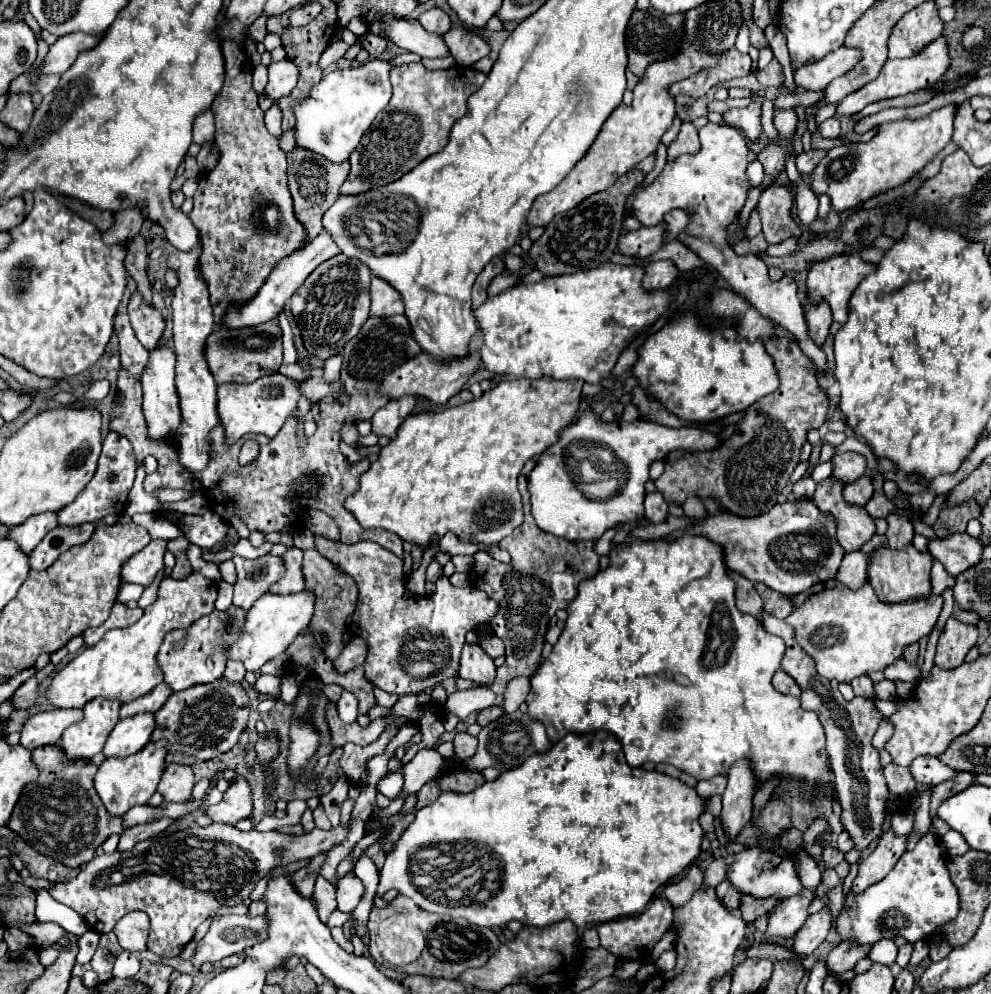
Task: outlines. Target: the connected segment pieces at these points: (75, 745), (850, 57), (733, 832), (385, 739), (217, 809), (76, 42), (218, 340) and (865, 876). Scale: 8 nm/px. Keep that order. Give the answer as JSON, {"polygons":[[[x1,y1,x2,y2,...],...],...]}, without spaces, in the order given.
{"polygons":[[[96,698,84,706,84,720,64,730,60,746,68,758,92,758,102,752,112,728,120,720,120,702]],[[840,46,836,52,830,52,824,60,796,70,794,80,804,90,814,90,814,92,824,90,834,78,854,68,858,60,860,60,860,52,856,52,854,48]],[[734,764,728,774,728,786,722,794,722,814,720,822,728,842,734,842,740,830,752,818,752,796,756,792,756,780,748,772,748,764]],[[390,724,386,726,386,730,380,734,380,738,368,746,356,746,352,742,344,744,344,754,340,758,340,766,346,774,346,778,354,784,354,786,362,786,368,780,368,770,366,770,366,762,378,754,384,752,384,748,388,746,388,742,398,734,398,726]],[[238,776,230,782,230,788,224,792,224,798,216,806,208,806,206,814,214,822,236,824,242,818,248,818,254,808,254,794,252,786,244,776]],[[74,32,72,36,58,38,50,46,50,50,48,50,42,66,36,70,36,74,38,76,40,74,64,74,74,64,80,50,92,48,98,40,100,40,98,36,88,36,86,32]],[[270,320,256,328,240,328,240,330,226,330,216,326,208,344,206,344,208,366,216,376,218,384,224,382,240,382,248,384,264,374,272,374,282,364,282,332,278,320]],[[890,830,880,838,876,850,860,862,858,876,852,884,852,892,860,894,870,884,880,882,896,864,896,860,906,852,906,836,894,836]]]}

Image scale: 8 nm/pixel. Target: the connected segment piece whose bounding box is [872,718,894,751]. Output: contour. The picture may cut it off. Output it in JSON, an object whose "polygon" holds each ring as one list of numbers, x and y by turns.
{"polygon":[[883,718,872,739,872,746,880,751,882,748,884,748,884,744,890,739,893,732,893,725,887,720,887,718]]}

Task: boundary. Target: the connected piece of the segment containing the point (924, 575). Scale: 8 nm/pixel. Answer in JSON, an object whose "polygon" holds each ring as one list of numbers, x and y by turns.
{"polygon":[[880,546,872,552,868,582,882,602,896,604,910,600,926,600,932,594,930,568,932,568,932,556,928,552,918,552,914,546,906,550,890,550,888,546]]}

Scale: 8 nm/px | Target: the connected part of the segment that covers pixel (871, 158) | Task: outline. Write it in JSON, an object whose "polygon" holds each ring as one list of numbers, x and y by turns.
{"polygon":[[946,104,922,118,902,118,896,122,884,122,868,142,850,142,828,150,824,160,810,174,812,190,828,194,836,212,858,206,860,202,880,194,888,188,900,186,932,162,942,148,952,140,954,118,958,104]]}

